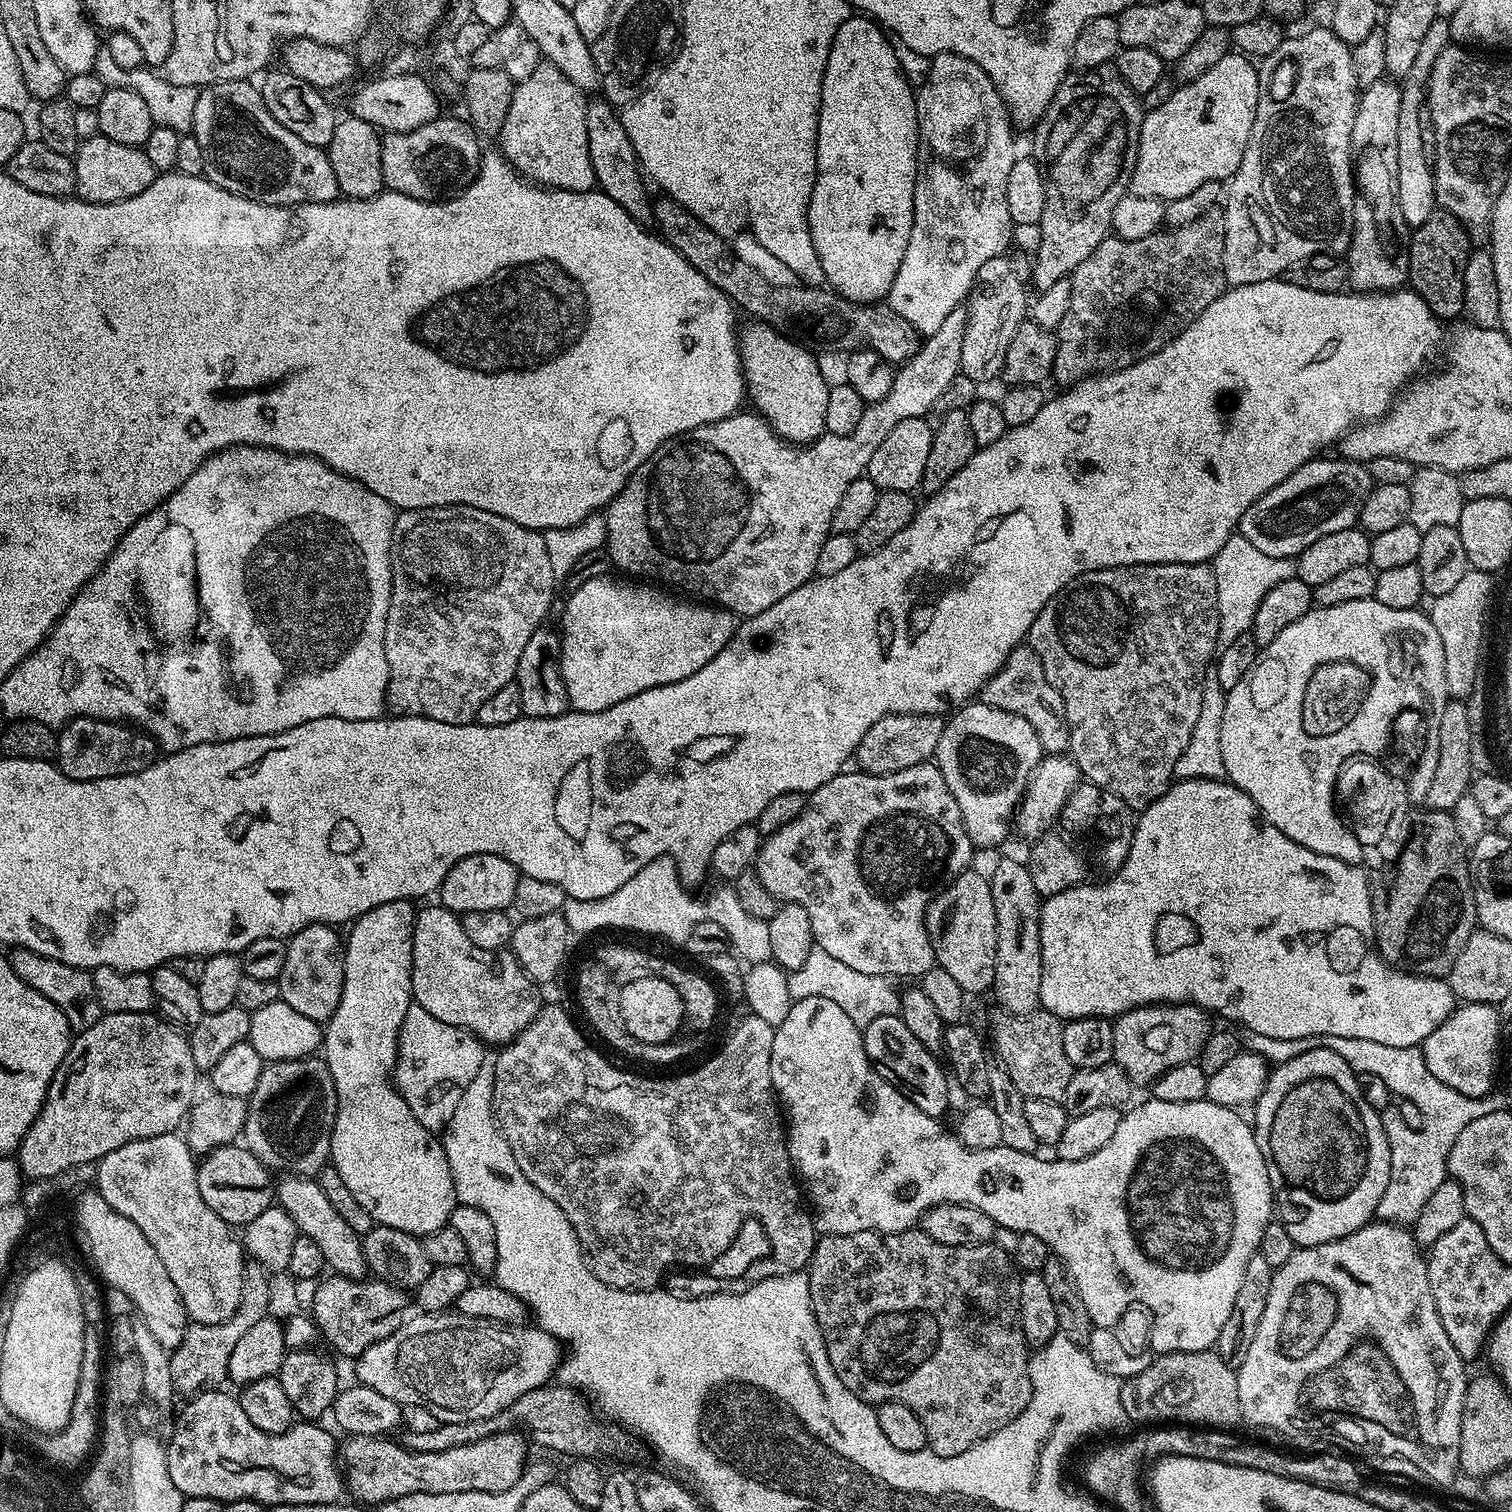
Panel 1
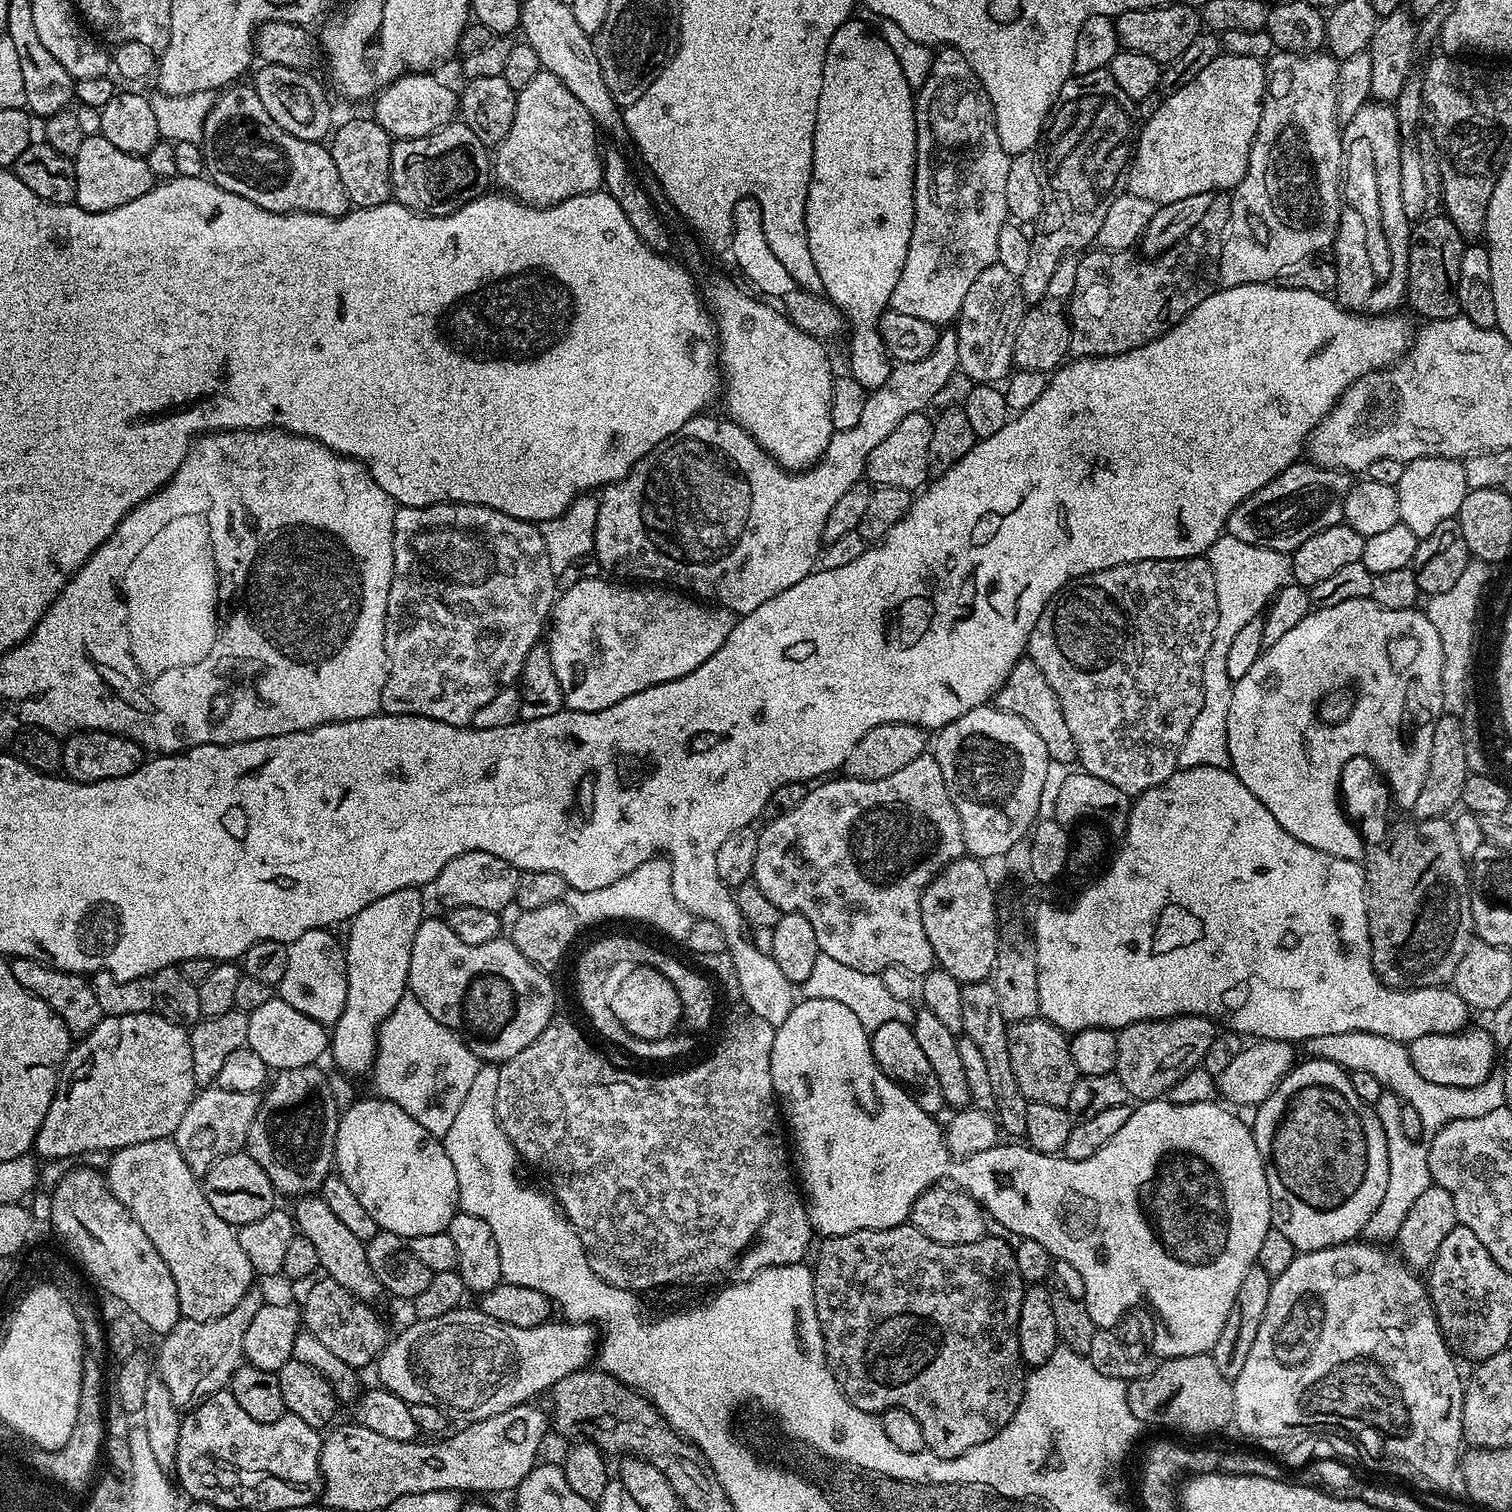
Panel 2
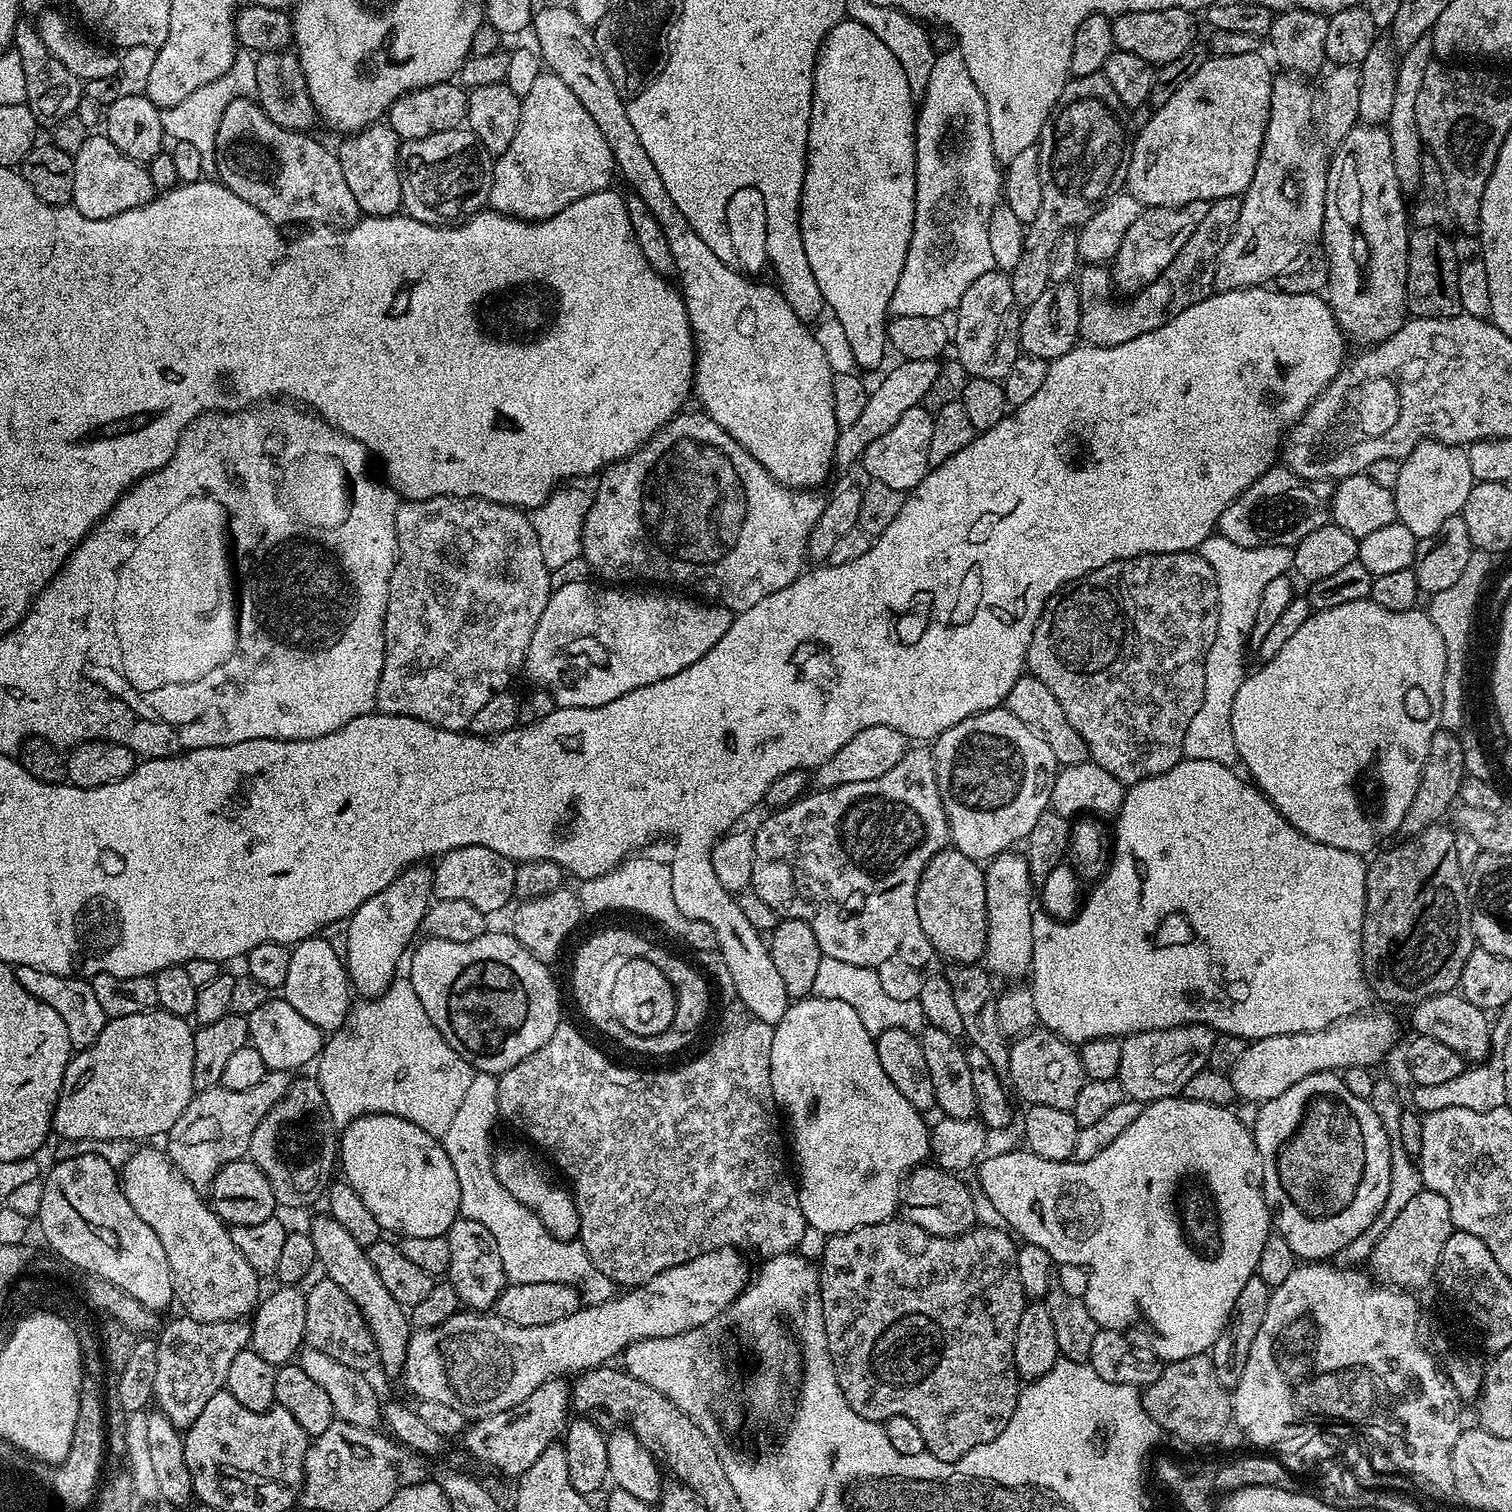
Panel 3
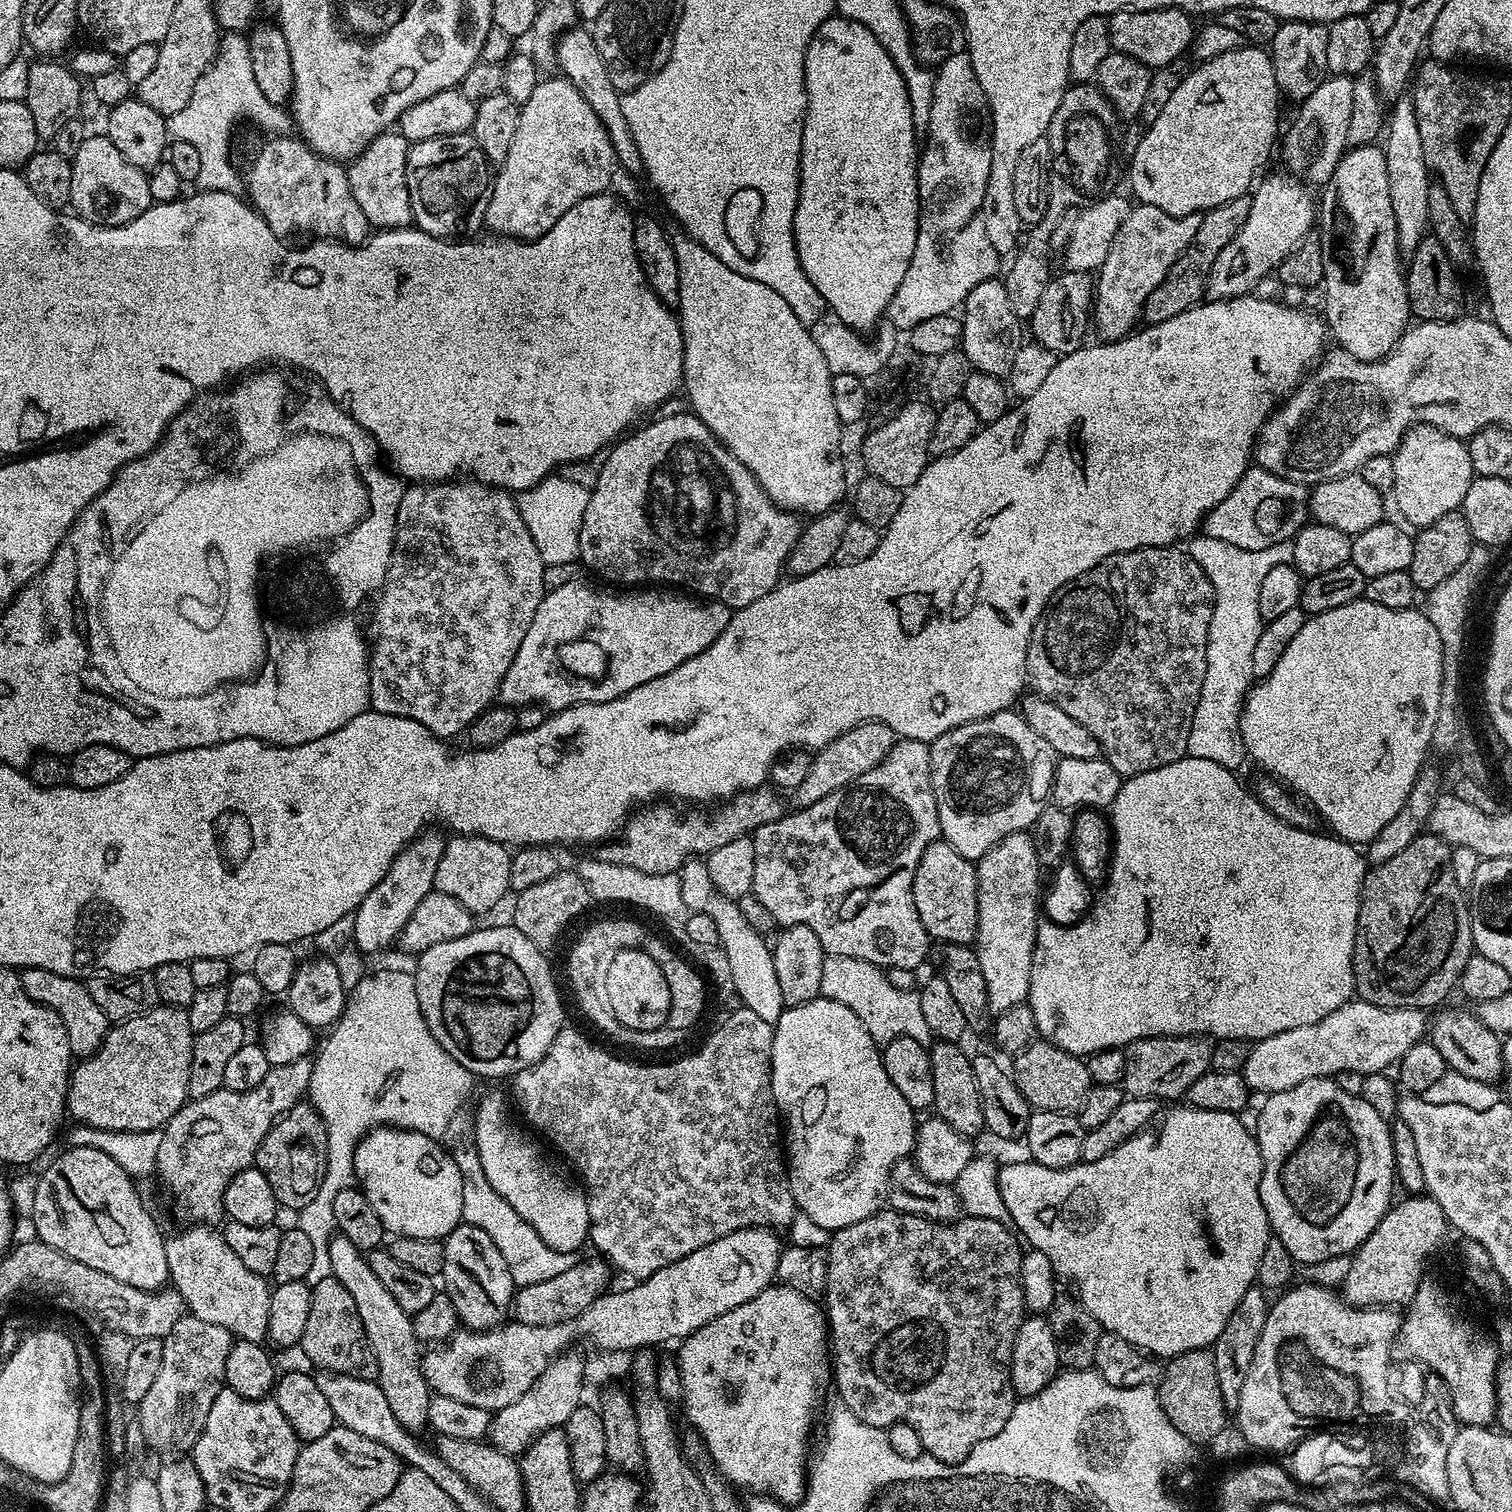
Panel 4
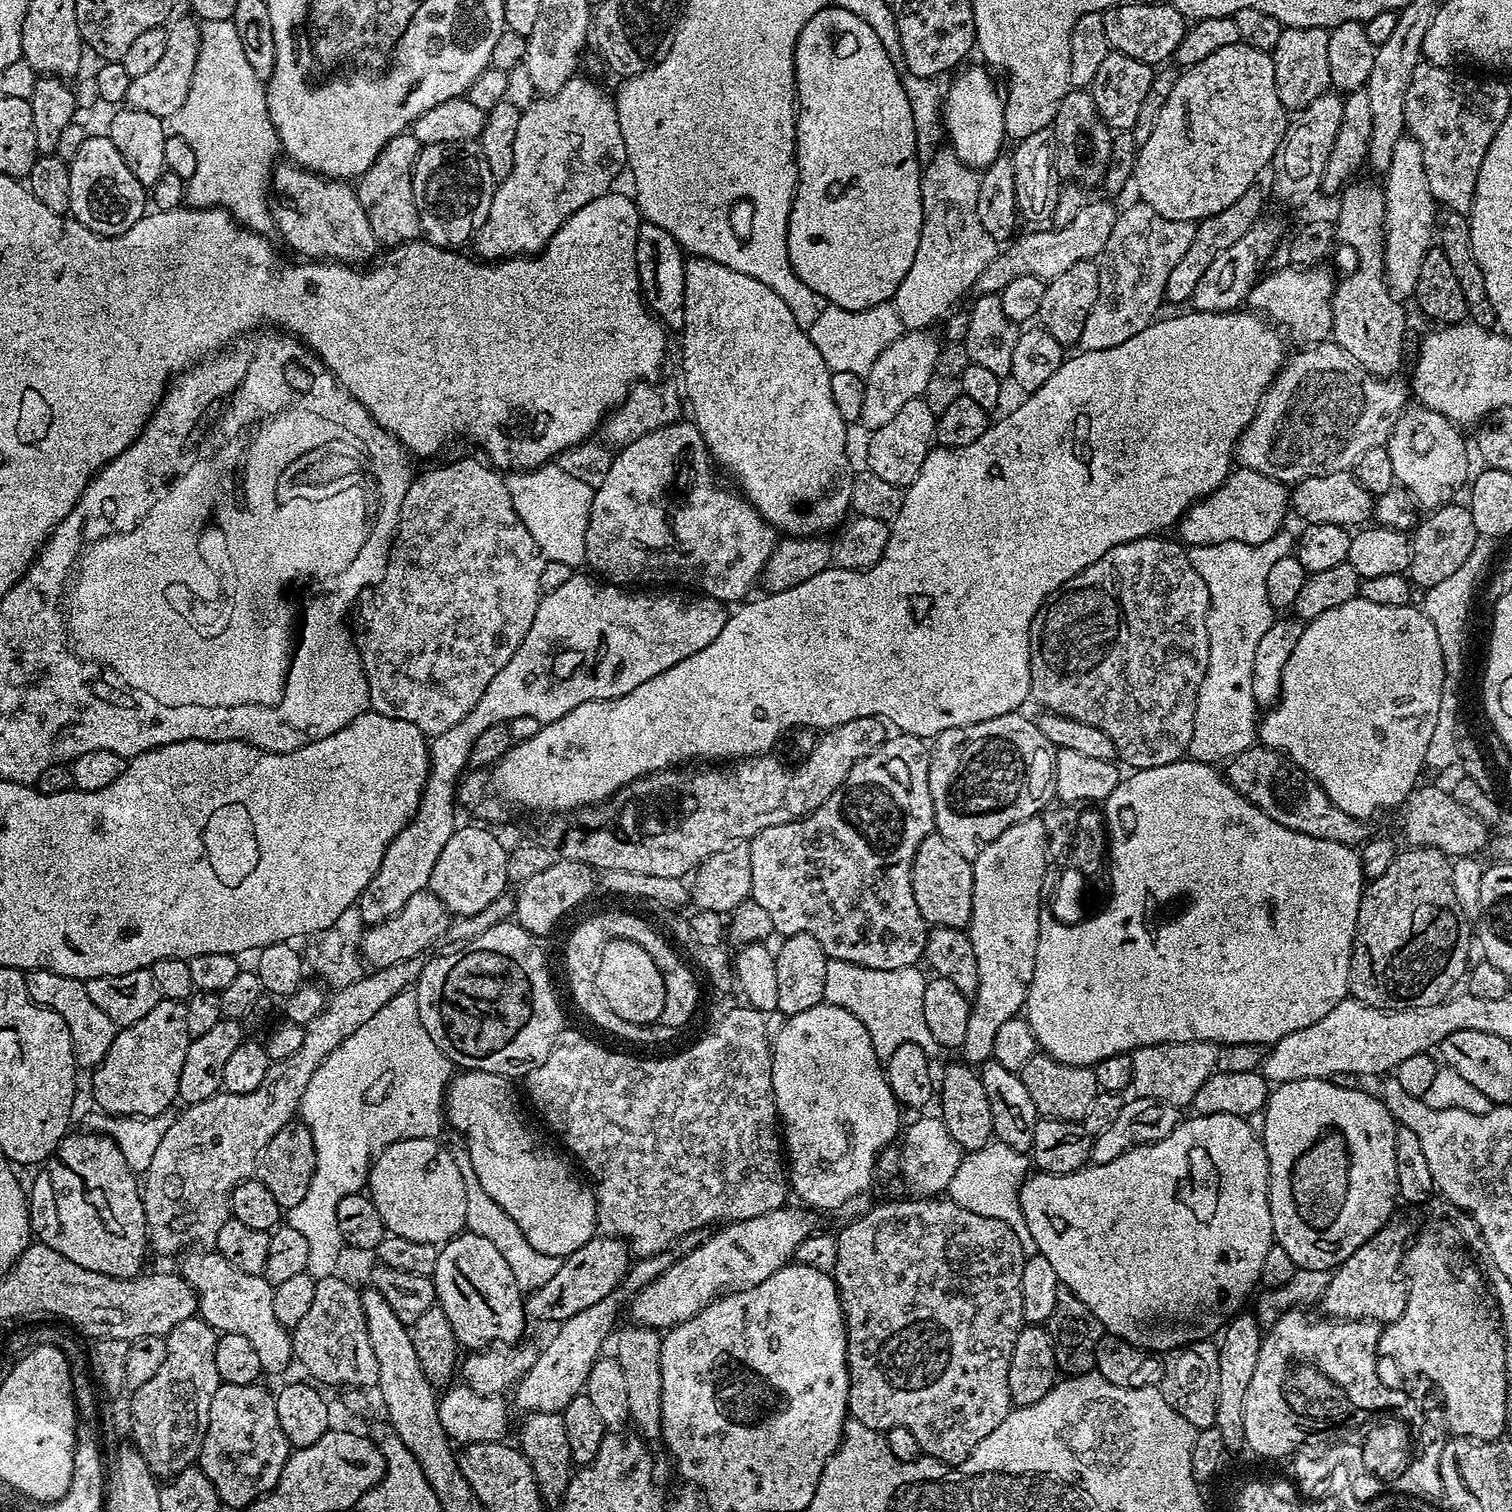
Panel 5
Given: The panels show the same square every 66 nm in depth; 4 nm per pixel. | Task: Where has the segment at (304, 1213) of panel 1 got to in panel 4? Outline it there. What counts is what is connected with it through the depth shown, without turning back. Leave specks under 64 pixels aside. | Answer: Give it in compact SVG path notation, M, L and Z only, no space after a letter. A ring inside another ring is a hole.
M333 1235L327 1252L330 1254L332 1277L342 1282L346 1290L350 1290L350 1298L354 1298L354 1307L358 1310L358 1318L362 1318L370 1350L378 1362L376 1380L382 1394L386 1394L386 1403L402 1427L413 1434L419 1433L419 1428L428 1424L428 1407L432 1396L428 1384L424 1381L422 1344L414 1334L412 1316L402 1310L402 1306L398 1306L397 1300L388 1293L386 1286L382 1286L374 1270L370 1270L367 1255L360 1252L358 1246L350 1242L350 1238Z

